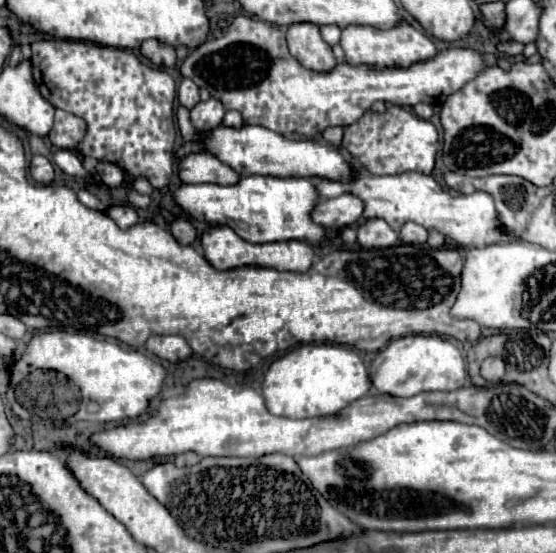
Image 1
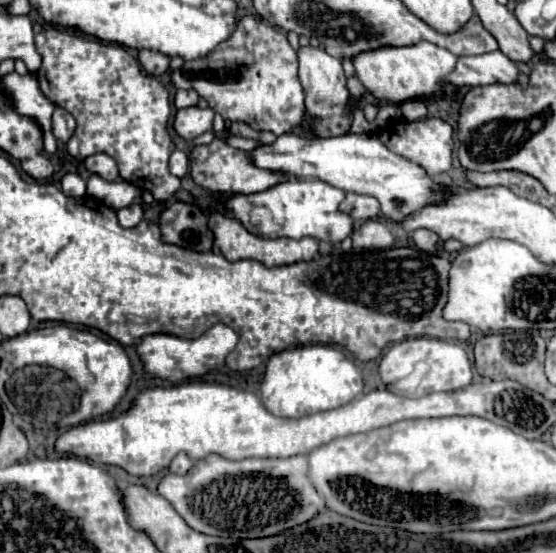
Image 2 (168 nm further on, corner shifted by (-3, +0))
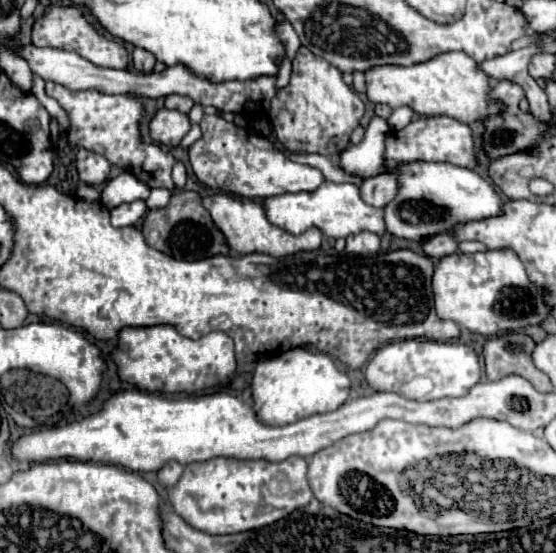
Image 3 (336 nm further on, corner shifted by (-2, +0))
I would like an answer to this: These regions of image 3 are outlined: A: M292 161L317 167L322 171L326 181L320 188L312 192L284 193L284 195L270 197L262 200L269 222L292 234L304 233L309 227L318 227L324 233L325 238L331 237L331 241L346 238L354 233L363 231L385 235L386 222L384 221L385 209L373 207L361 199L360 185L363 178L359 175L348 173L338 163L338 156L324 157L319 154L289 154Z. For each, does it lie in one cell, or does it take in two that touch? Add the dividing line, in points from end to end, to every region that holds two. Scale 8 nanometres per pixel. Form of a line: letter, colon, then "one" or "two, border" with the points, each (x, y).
A: two, border (326, 181), (351, 182), (359, 187)

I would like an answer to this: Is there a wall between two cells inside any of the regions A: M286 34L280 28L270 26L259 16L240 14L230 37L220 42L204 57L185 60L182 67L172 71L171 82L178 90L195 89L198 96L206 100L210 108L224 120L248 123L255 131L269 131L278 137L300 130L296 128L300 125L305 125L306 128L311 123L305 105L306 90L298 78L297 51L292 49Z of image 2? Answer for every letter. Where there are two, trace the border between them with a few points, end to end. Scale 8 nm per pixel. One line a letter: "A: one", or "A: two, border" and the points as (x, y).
A: one

